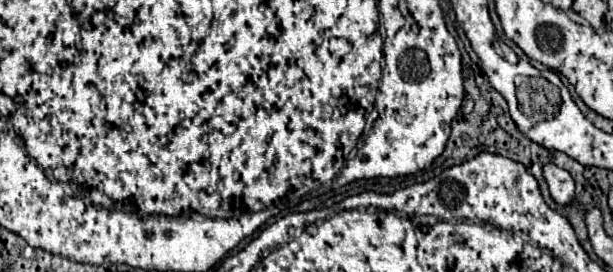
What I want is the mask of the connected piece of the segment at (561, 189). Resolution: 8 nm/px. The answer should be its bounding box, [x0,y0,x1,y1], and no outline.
[542,165,576,207]

